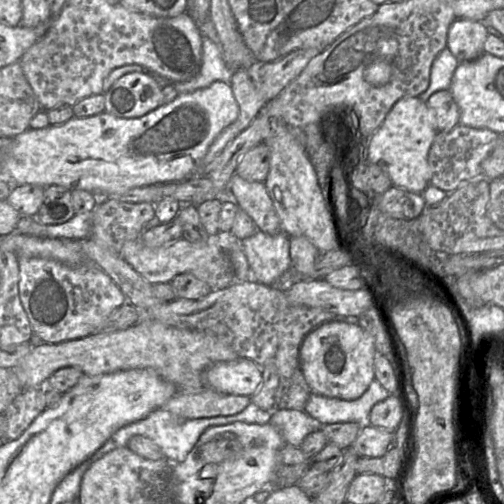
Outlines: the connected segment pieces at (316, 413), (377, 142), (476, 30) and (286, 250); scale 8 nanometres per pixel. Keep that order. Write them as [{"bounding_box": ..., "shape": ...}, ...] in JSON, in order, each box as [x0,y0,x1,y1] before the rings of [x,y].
[{"bounding_box":[303,379,389,425],"shape":[[[374,379],[366,392],[356,400],[342,400],[311,393],[303,411],[322,425],[345,422],[366,424],[373,406],[389,395],[381,383]]]},{"bounding_box":[362,96,438,193],"shape":[[[418,96],[402,98],[396,102],[382,125],[370,137],[362,157],[379,166],[390,177],[393,186],[413,193],[423,193],[430,185],[428,153],[438,134],[433,113]]]},{"bounding_box":[447,19,488,63],"shape":[[[456,19],[448,30],[447,48],[459,63],[474,60],[484,53],[488,34],[485,22]]]},{"bounding_box":[242,229,291,286],"shape":[[[257,229],[242,245],[255,280],[250,282],[272,286],[291,269],[290,237],[284,232],[269,235]]]}]

